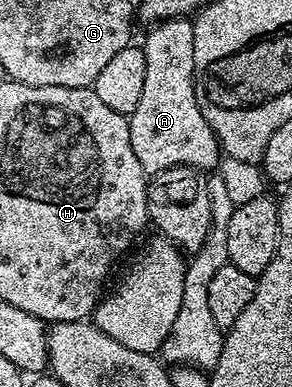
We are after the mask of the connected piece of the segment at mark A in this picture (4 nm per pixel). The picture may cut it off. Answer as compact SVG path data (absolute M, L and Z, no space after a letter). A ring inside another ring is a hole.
M186 18L164 20L147 32L146 41L140 44L144 54L144 90L136 110L128 117L132 150L136 150L140 166L150 178L169 168L217 169L218 139L196 102L193 23Z

